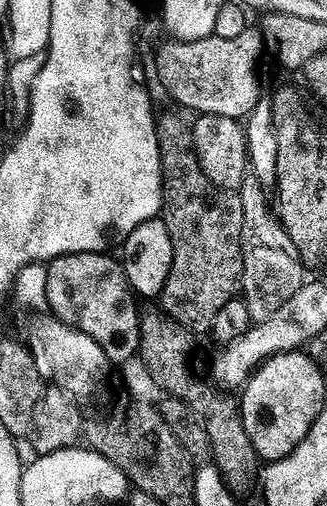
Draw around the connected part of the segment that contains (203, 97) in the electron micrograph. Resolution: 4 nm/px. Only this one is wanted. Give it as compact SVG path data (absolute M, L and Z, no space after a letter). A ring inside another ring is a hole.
M246 27L233 37L203 37L197 41L173 40L172 45L157 48L158 76L169 89L177 105L193 109L193 114L213 113L237 119L247 118L261 100L256 82L256 60L262 54L259 28Z

